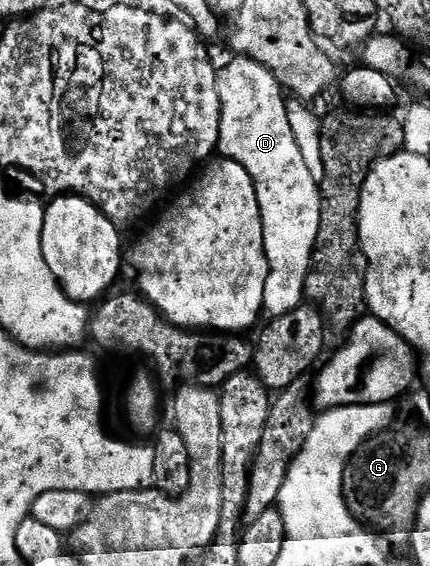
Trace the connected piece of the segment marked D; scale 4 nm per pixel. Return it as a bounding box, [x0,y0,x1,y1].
[216,55,321,319]

